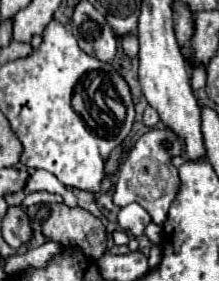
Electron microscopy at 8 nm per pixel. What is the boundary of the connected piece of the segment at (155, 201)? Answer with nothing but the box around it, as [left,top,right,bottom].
[114,127,186,225]

